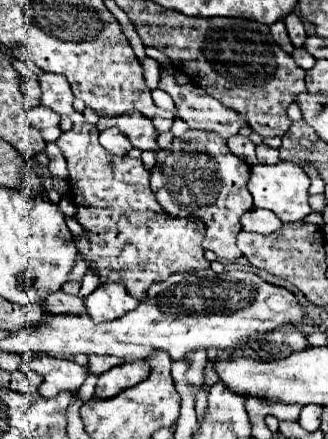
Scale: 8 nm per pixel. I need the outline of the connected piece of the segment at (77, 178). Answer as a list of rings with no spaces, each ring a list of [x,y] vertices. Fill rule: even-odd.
[[[43,72],[39,84],[43,92],[41,104],[73,120],[73,128],[59,136],[57,146],[67,160],[77,222],[89,232],[87,236],[75,238],[77,250],[91,262],[101,282],[121,282],[133,298],[143,300],[153,282],[161,282],[177,270],[209,268],[201,246],[205,240],[205,224],[197,218],[169,218],[161,210],[149,186],[151,174],[143,162],[131,156],[109,154],[99,144],[99,130],[83,122],[83,114],[73,108],[73,92],[65,76]]]

